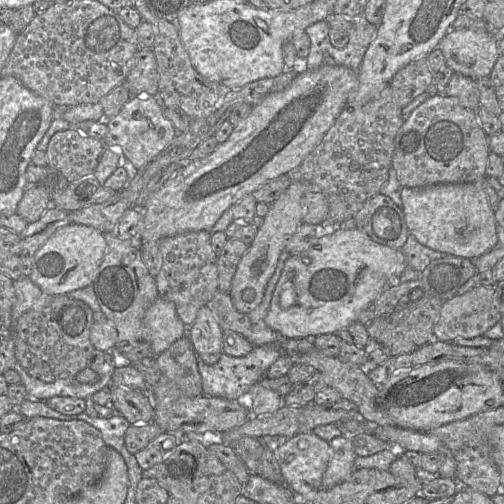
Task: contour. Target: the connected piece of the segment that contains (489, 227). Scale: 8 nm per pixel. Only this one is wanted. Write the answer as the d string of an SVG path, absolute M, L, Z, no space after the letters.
M482 181L403 187L401 200L406 225L422 245L462 258L480 257L498 245L496 219Z

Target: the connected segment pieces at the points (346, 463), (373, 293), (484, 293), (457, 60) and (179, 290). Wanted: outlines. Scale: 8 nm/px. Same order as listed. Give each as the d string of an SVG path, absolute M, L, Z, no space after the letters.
M341 435L329 442L331 458L322 478L322 489L330 489L345 481L356 469L355 455L349 435Z
M358 228L338 229L330 235L315 238L310 246L284 263L283 271L274 289L265 323L278 332L282 339L314 338L321 334L337 334L357 322L358 315L389 286L398 285L399 277L407 267L401 250L373 241Z
M479 285L462 295L454 295L445 301L433 326L434 339L451 342L455 338L471 339L483 336L503 316L493 305L494 291L495 285L489 287Z
M451 29L438 44L446 60L446 65L454 72L470 77L477 81L490 75L498 58L498 40L485 30Z
M209 231L185 232L159 240L162 267L156 276L158 295L175 304L181 321L190 327L198 311L218 292L217 254L211 247Z

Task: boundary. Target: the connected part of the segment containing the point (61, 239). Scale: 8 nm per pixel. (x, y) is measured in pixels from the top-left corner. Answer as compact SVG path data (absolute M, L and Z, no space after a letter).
M69 224L58 229L34 255L30 279L48 295L64 295L95 281L108 245L105 235L92 226Z

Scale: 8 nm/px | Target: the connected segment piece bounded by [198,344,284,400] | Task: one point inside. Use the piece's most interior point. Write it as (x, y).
(231, 377)

